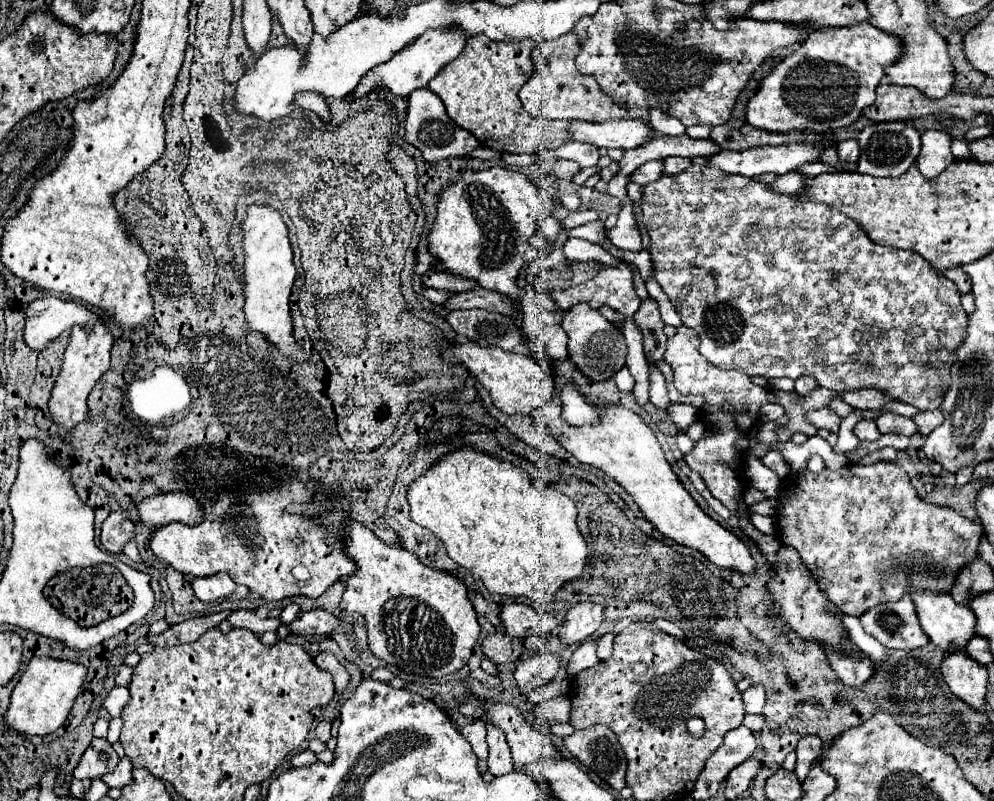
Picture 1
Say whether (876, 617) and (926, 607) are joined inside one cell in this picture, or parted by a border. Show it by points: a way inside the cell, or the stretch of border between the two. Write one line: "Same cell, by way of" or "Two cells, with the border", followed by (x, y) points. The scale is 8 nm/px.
Two cells, with the border (910, 593), (911, 598), (914, 602), (914, 607), (916, 607), (919, 622), (922, 626), (922, 631), (925, 631), (925, 634), (929, 636), (930, 643)

